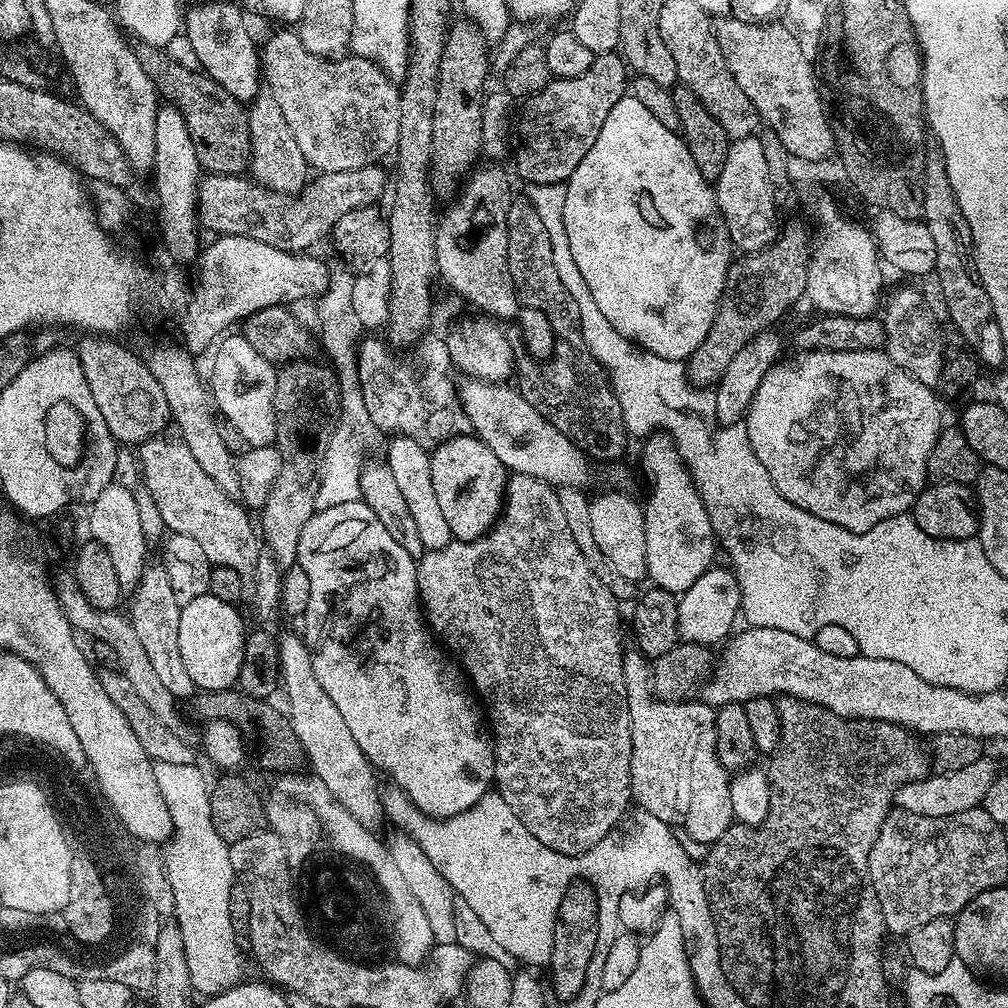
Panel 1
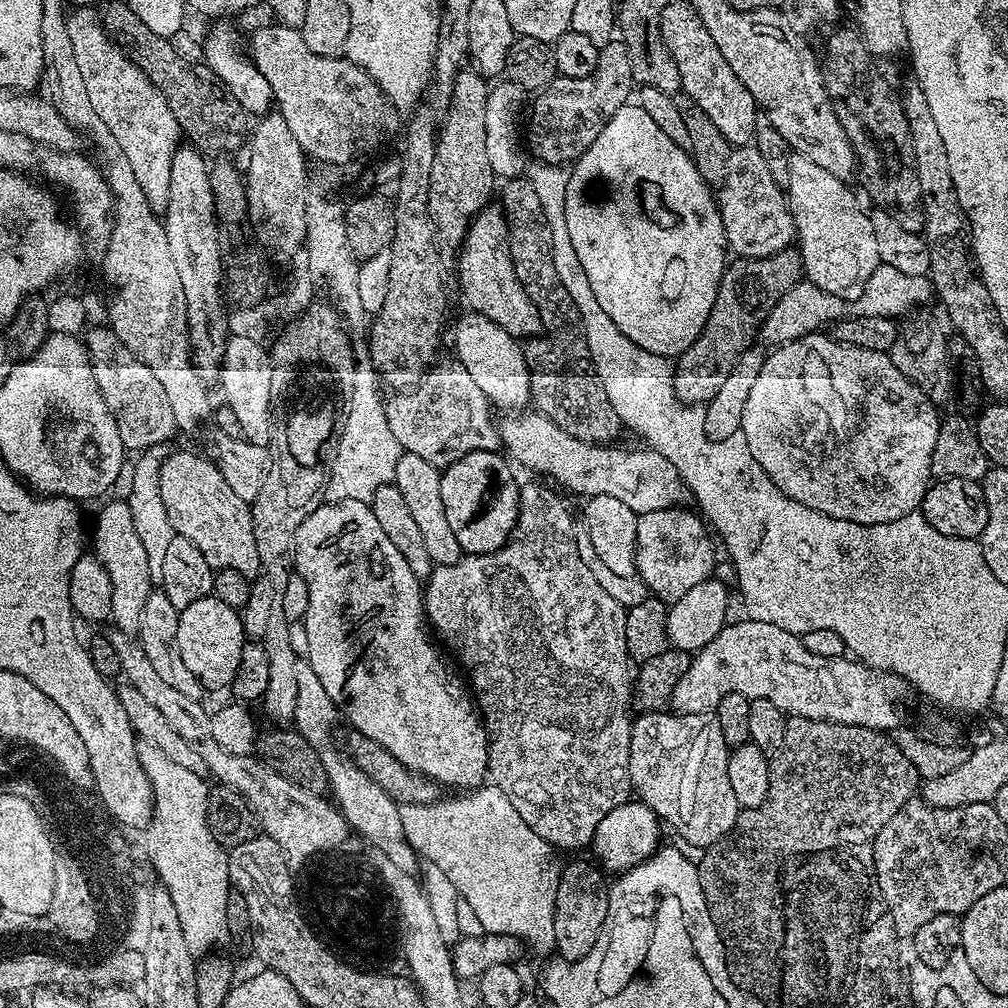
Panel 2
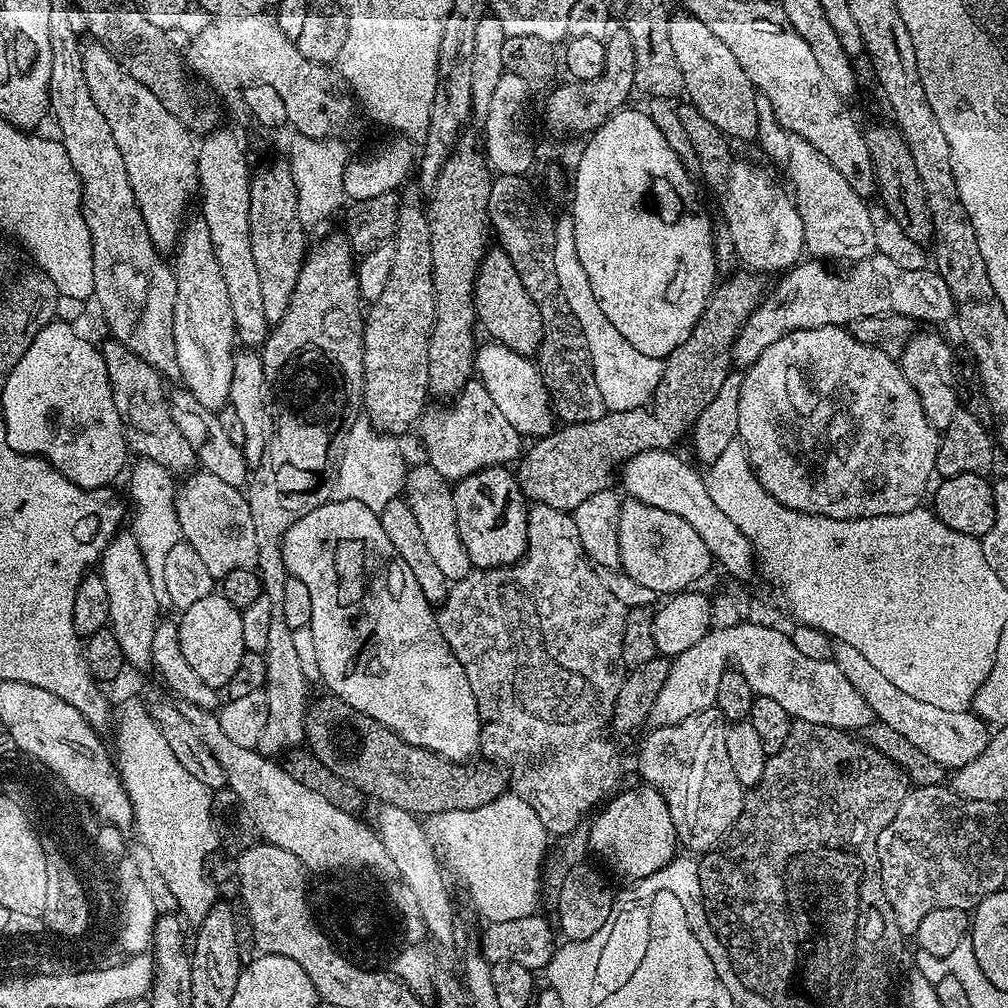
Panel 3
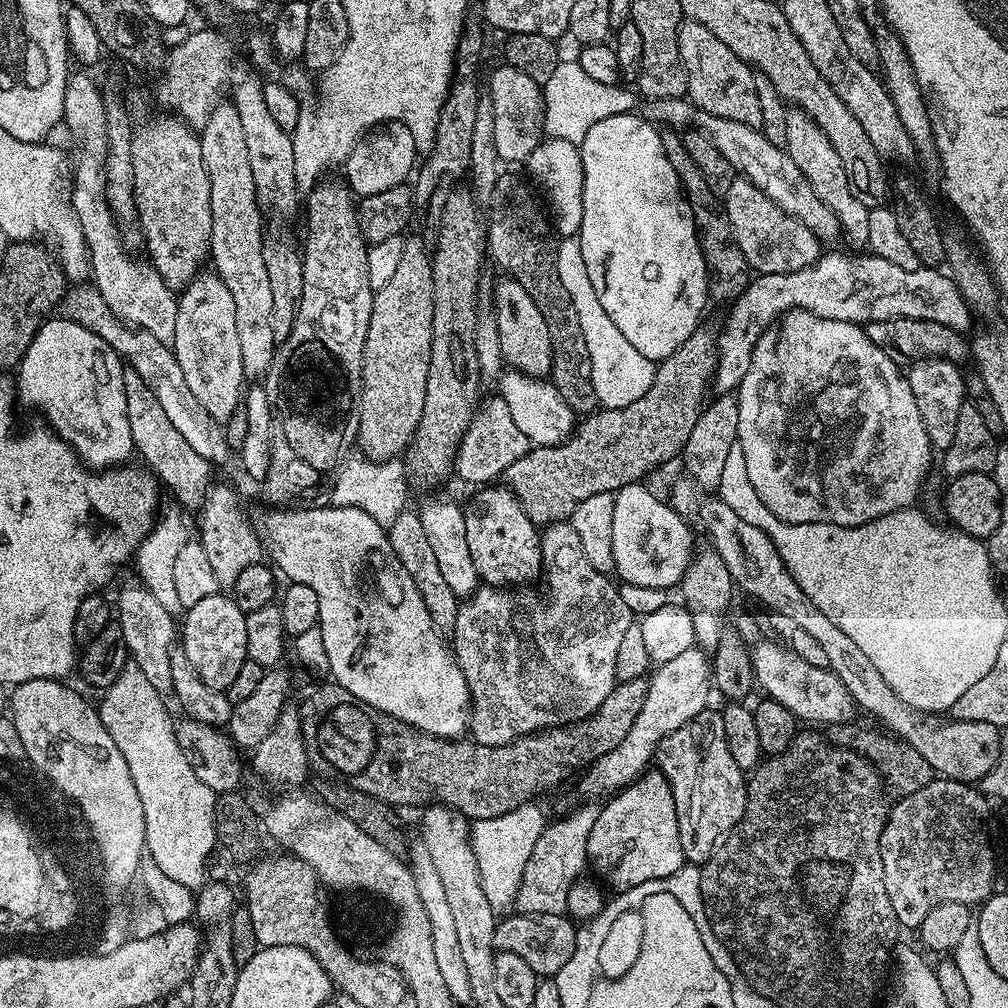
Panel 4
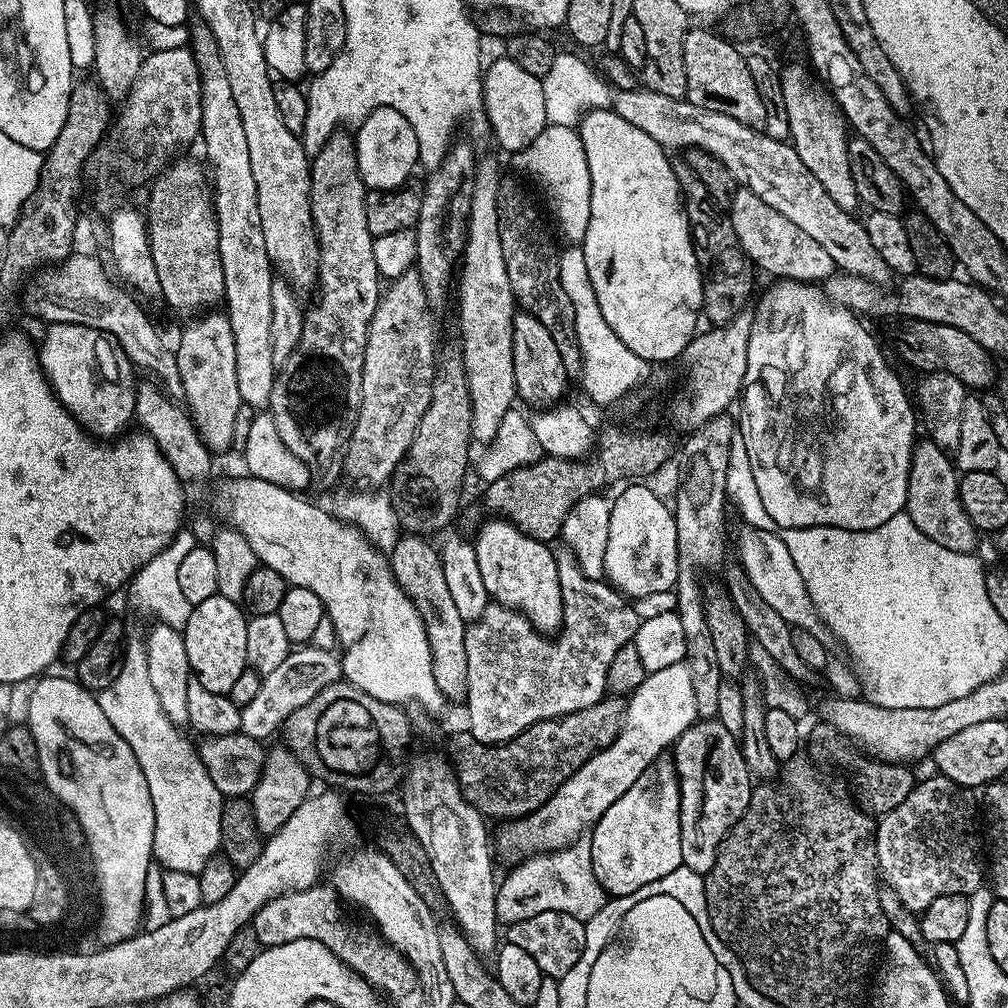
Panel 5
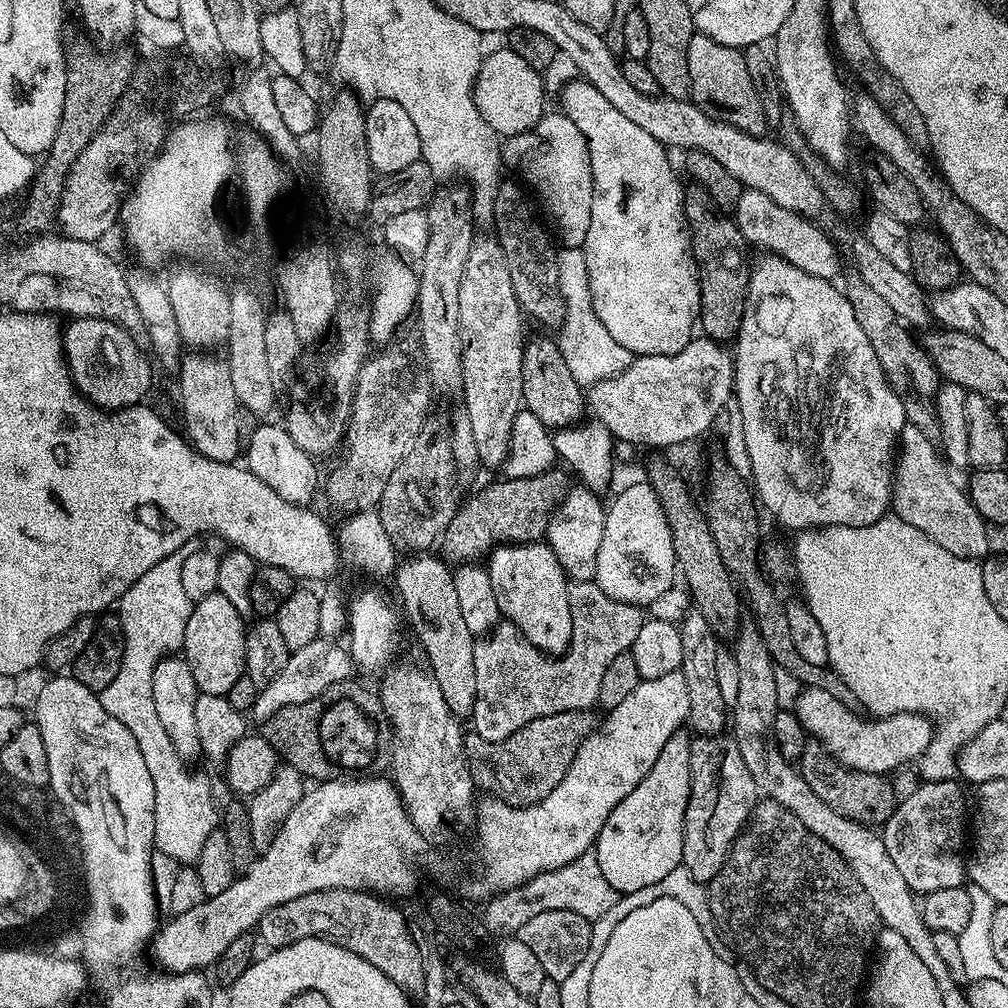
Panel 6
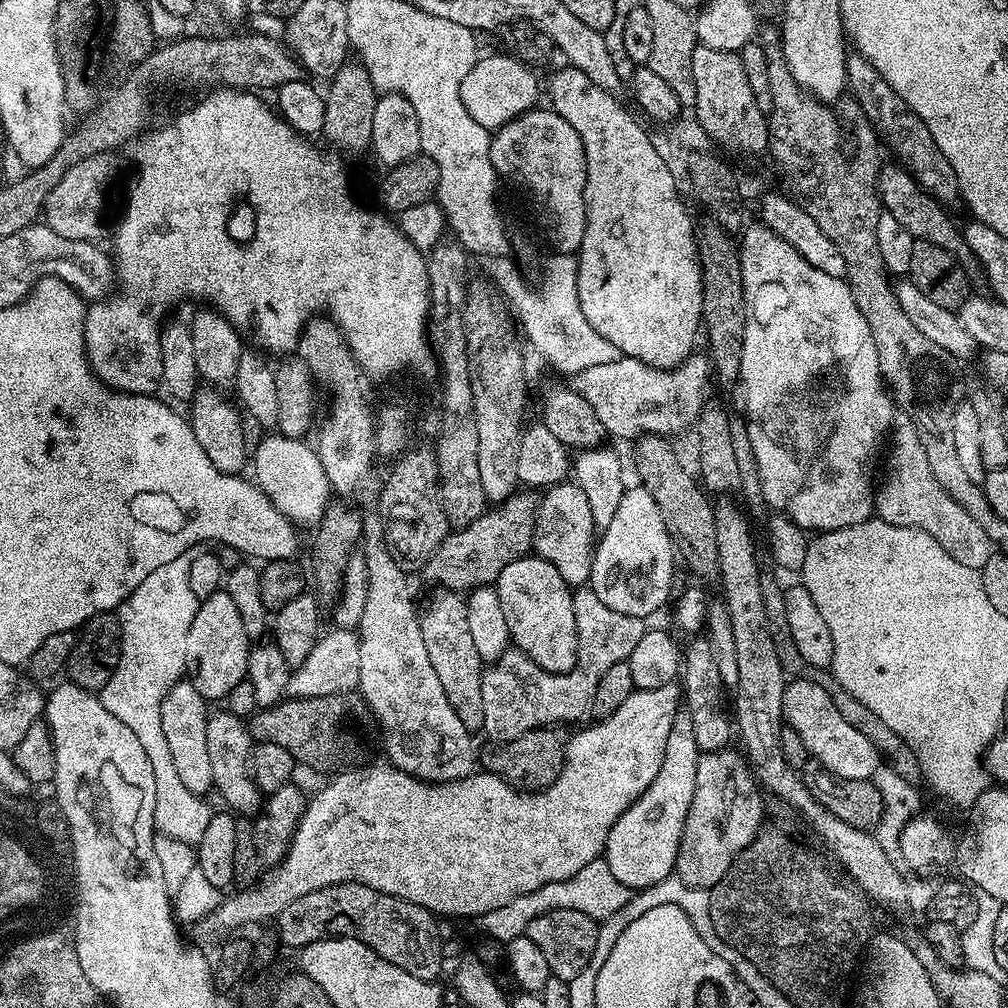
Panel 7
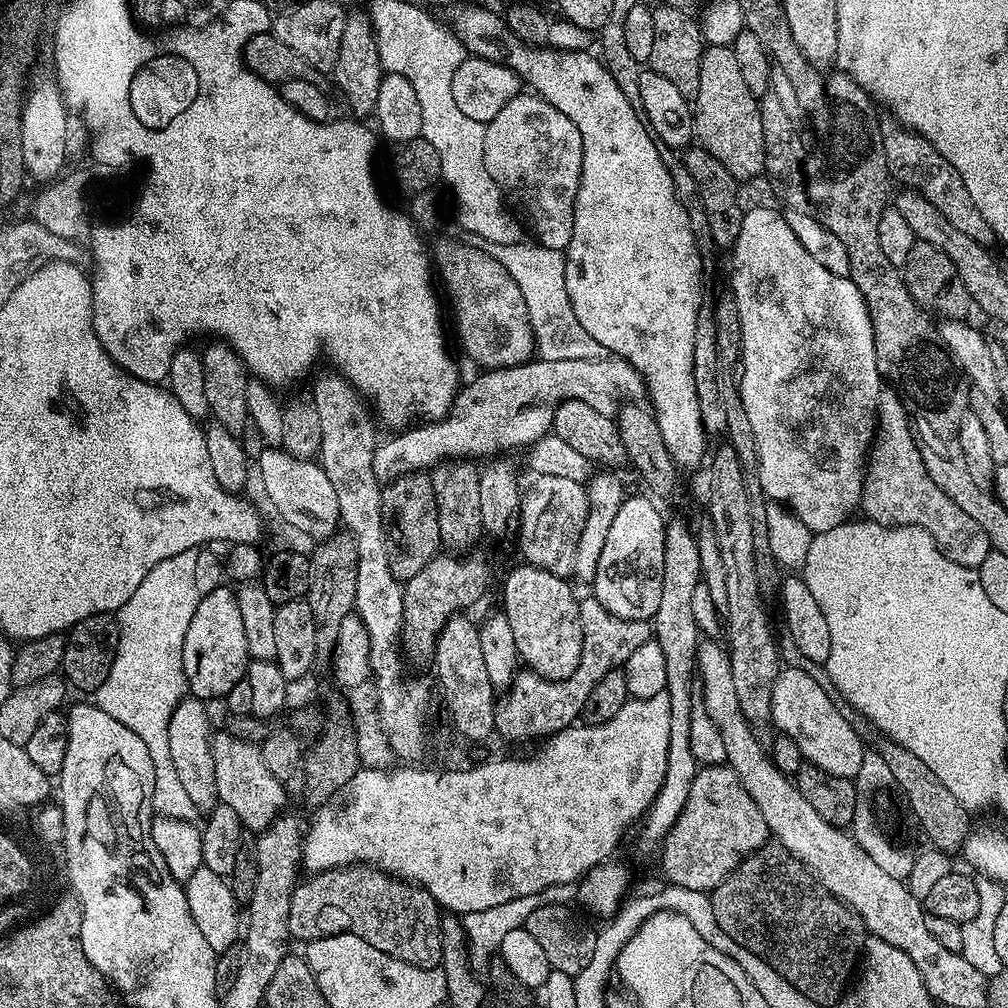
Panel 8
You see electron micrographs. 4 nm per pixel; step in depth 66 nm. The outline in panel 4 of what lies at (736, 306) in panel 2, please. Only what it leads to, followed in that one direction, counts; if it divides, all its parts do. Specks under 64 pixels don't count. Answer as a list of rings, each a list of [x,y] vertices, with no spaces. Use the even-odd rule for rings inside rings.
[[[701,326],[674,350],[666,359],[656,365],[656,377],[650,390],[638,402],[630,402],[625,408],[600,408],[585,415],[584,420],[575,425],[572,435],[554,446],[532,446],[524,457],[503,472],[502,480],[509,492],[515,496],[525,514],[537,526],[559,524],[567,521],[594,494],[613,494],[621,488],[635,485],[655,464],[668,464],[679,457],[686,446],[686,438],[690,438],[690,430],[694,430],[694,422],[698,422],[701,412],[709,399],[707,388],[716,375],[718,363],[718,344],[714,332],[707,326]]]

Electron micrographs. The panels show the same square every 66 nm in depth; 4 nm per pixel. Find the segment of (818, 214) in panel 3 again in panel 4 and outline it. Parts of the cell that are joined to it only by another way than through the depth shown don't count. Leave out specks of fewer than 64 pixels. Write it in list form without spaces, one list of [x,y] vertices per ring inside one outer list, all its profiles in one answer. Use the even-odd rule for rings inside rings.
[[[799,110],[789,111],[786,118],[786,142],[784,148],[794,158],[798,170],[806,176],[810,186],[814,186],[814,194],[826,202],[826,206],[831,210],[835,223],[842,231],[848,235],[848,240],[852,244],[867,245],[870,234],[870,222],[868,221],[868,209],[854,198],[850,182],[846,178],[846,170],[842,166],[842,158],[838,158],[838,152],[826,138],[822,129],[814,123],[807,112]]]

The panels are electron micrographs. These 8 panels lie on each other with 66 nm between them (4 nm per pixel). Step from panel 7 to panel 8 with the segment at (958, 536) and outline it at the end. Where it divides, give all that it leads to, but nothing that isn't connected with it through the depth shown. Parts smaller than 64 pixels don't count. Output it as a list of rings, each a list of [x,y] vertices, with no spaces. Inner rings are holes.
[[[881,387],[878,406],[876,407],[876,430],[874,439],[870,445],[870,451],[866,457],[864,470],[864,489],[860,499],[860,508],[867,519],[873,520],[875,524],[887,524],[889,528],[901,528],[902,526],[918,526],[926,530],[934,538],[936,547],[946,554],[954,562],[958,562],[967,568],[977,569],[985,561],[990,545],[982,526],[970,518],[970,514],[962,514],[958,506],[938,486],[934,486],[934,478],[926,474],[926,466],[922,462],[920,445],[917,444],[912,425],[908,422],[908,415],[891,387]]]

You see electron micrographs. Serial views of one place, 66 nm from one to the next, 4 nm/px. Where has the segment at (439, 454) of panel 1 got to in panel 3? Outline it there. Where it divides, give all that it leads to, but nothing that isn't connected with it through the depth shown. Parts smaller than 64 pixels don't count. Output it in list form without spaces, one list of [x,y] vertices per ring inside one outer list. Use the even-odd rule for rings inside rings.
[[[507,467],[484,468],[464,480],[455,481],[452,489],[452,501],[458,522],[458,538],[462,538],[462,546],[466,546],[466,554],[470,554],[473,569],[507,568],[524,559],[528,550],[528,509],[524,491],[520,489],[520,481],[515,475],[508,473]]]

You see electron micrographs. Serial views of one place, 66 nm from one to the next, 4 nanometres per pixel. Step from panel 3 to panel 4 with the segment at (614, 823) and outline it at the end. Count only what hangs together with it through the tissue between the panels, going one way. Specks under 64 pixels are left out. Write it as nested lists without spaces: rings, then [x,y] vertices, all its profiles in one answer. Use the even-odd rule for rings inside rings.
[[[645,770],[641,772],[632,783],[621,788],[619,792],[615,793],[615,795],[603,805],[598,817],[598,822],[596,822],[594,828],[590,830],[587,863],[591,865],[592,868],[593,866],[596,867],[597,874],[600,875],[610,887],[616,888],[612,890],[615,890],[617,893],[628,892],[640,883],[673,876],[677,870],[684,867],[686,861],[682,854],[682,838],[678,838],[678,814],[676,813],[676,807],[674,806],[674,794],[670,790],[668,780],[659,772],[659,770]]]

